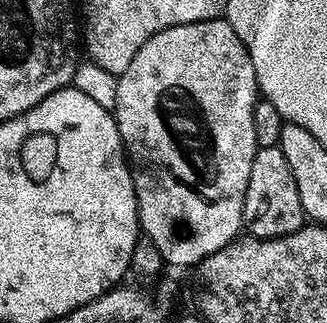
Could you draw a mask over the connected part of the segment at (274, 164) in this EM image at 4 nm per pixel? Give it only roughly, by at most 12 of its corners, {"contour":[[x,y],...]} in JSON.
{"contour":[[279,145],[259,148],[243,226],[277,239],[305,223],[294,173]]}

